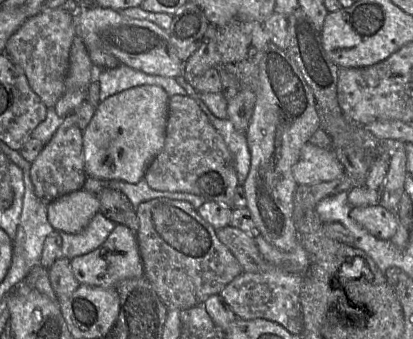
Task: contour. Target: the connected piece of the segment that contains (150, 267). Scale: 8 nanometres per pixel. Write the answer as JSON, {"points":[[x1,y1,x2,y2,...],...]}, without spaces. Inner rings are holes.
{"points":[[155,198,141,203,136,209,138,217,137,240,144,267,144,276,168,310,185,311,203,305,212,295,223,289,243,273,237,259,218,239,216,230,204,221,187,201]]}

